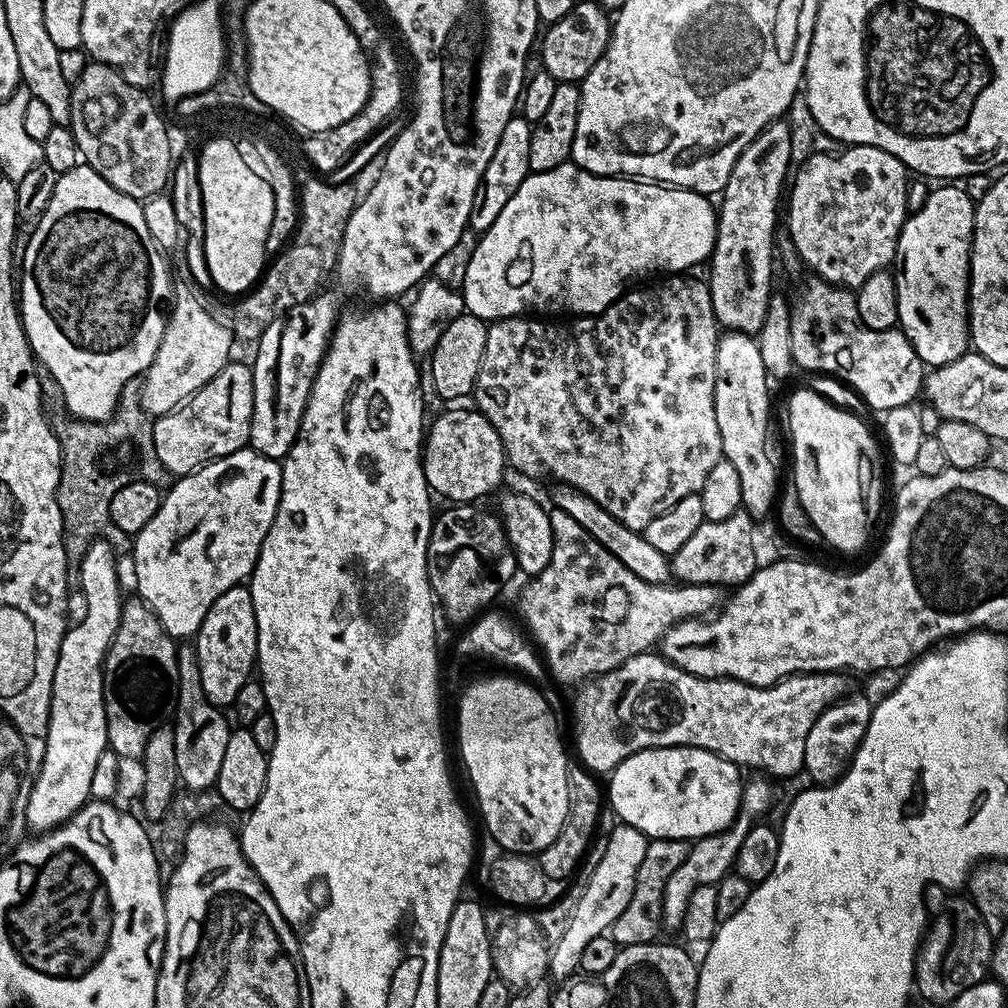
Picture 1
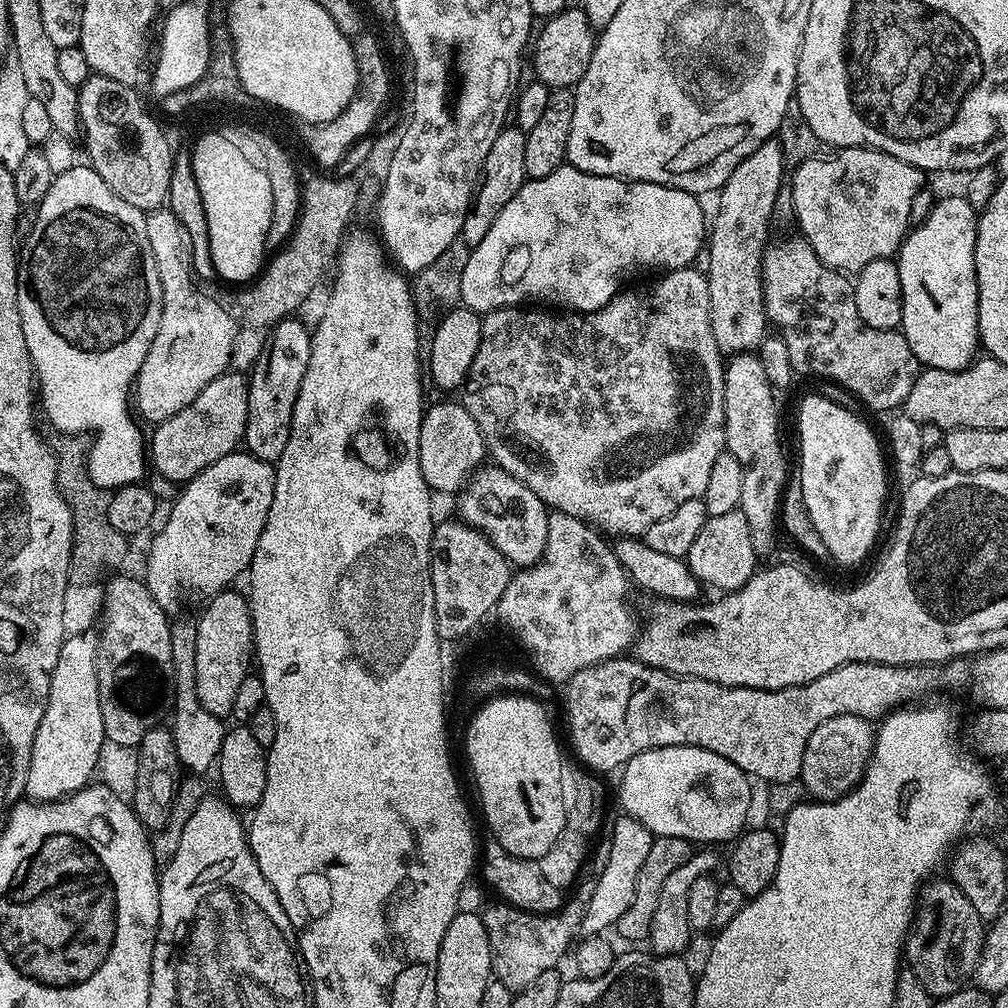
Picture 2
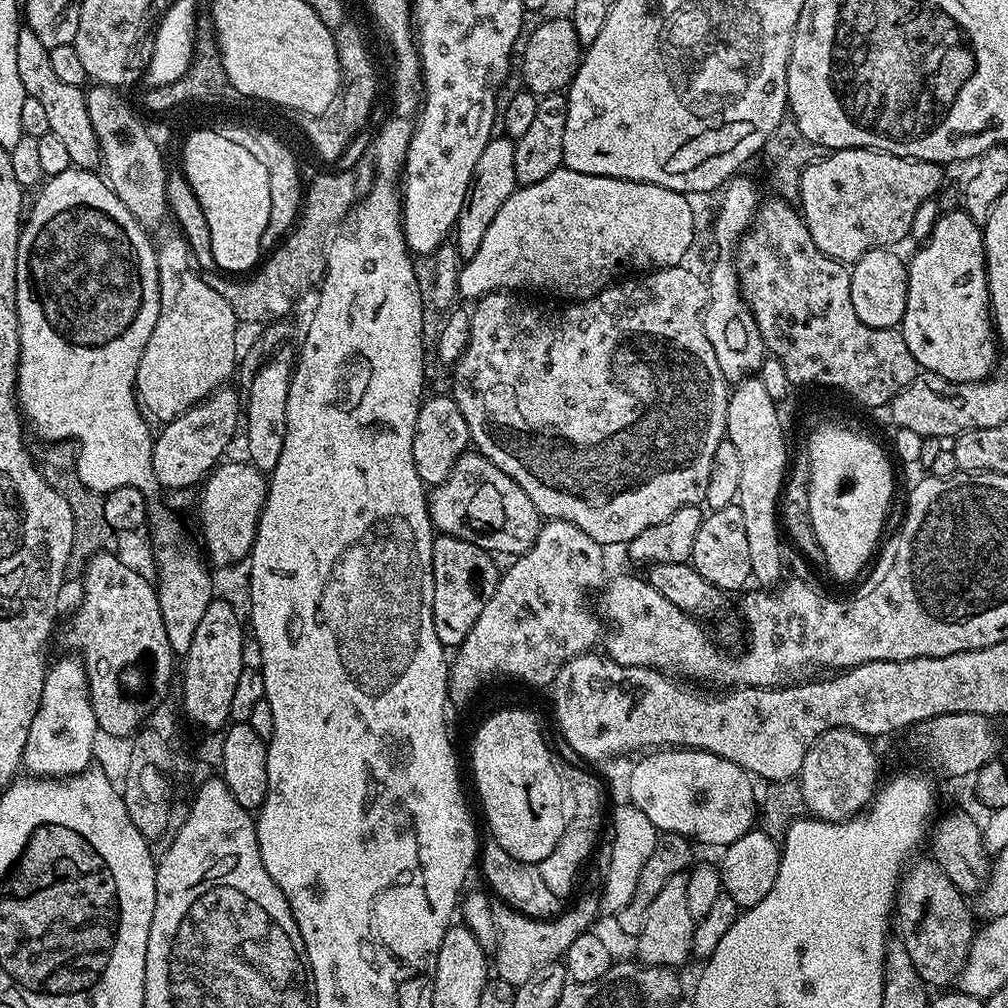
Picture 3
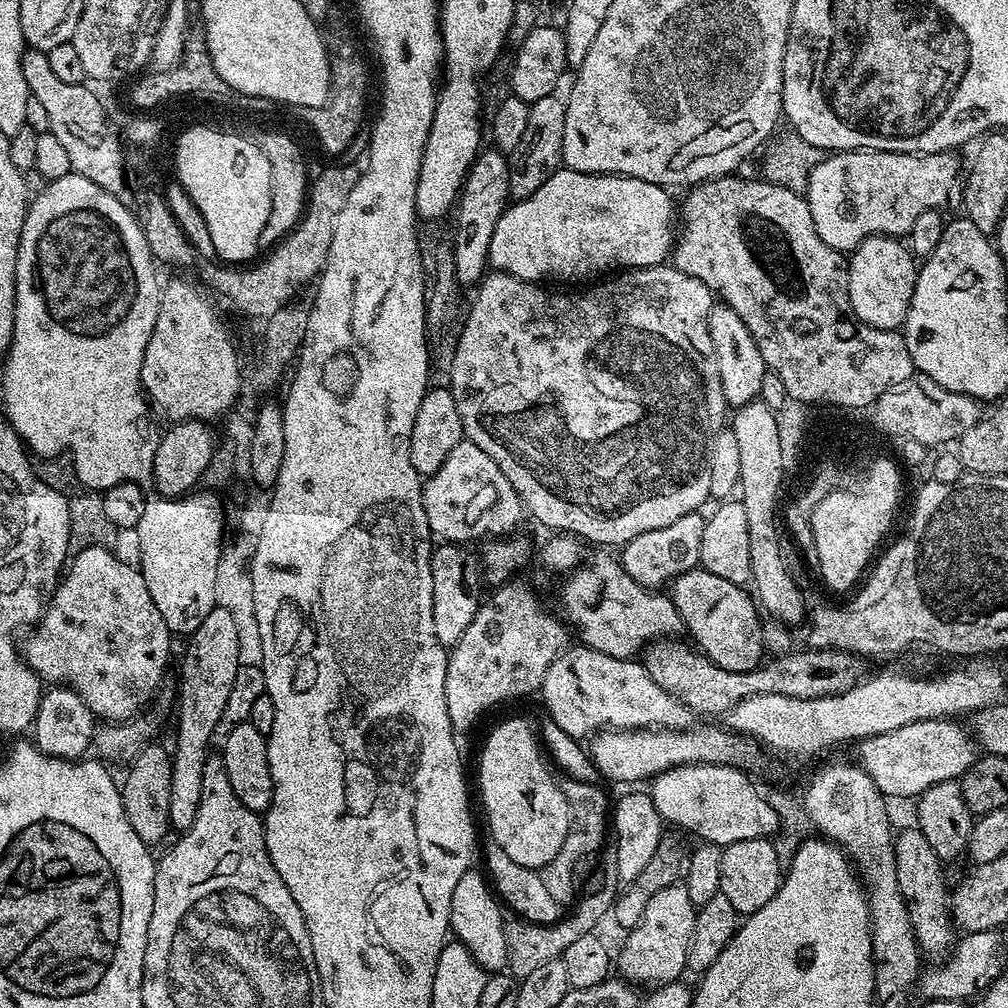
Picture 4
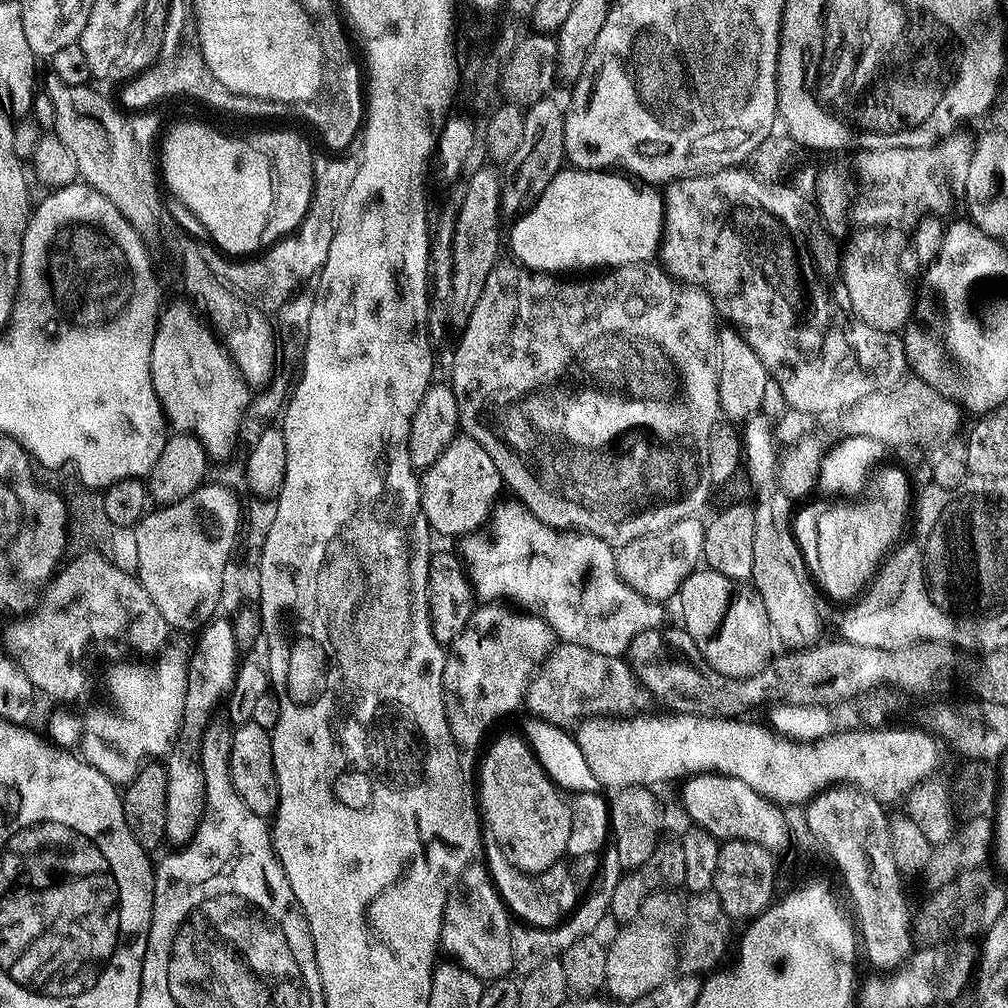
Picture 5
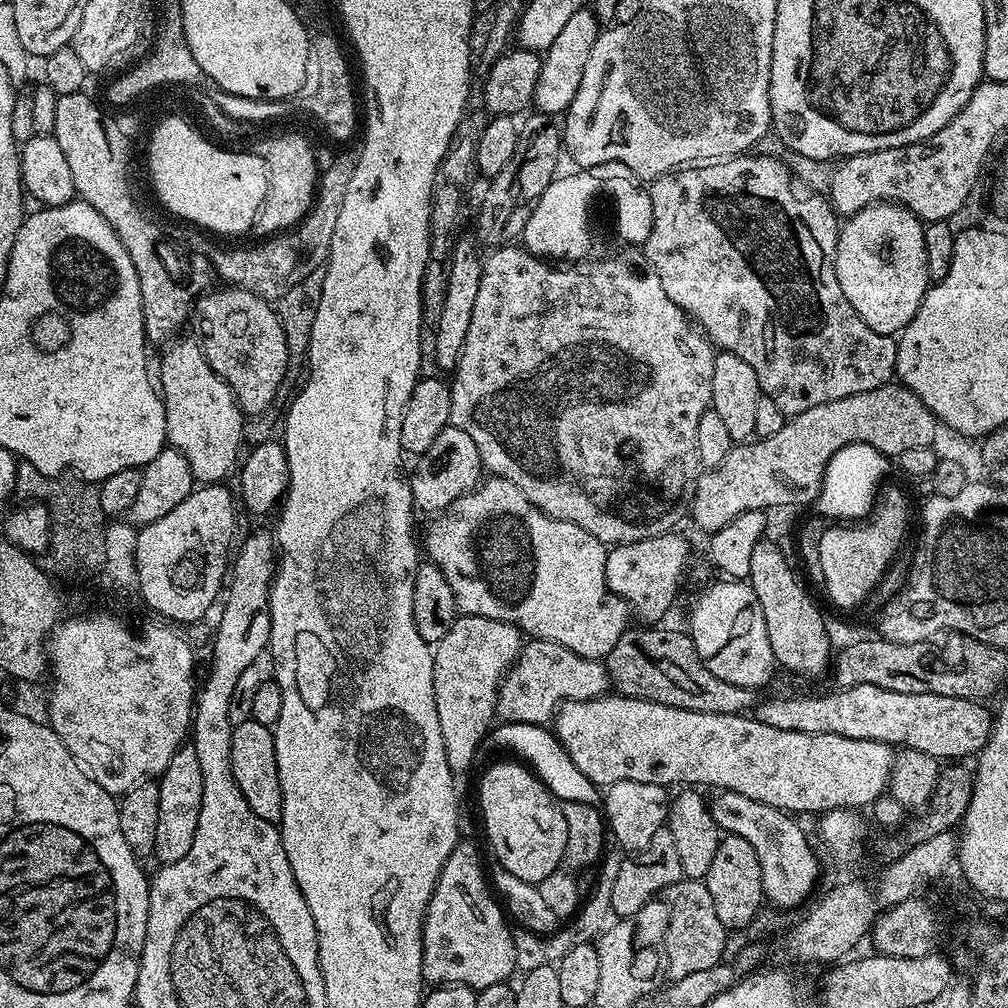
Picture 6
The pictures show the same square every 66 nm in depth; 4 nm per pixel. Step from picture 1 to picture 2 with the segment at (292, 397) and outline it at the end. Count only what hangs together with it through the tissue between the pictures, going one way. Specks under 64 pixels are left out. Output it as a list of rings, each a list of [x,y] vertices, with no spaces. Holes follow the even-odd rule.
[[[285,318],[267,333],[268,345],[260,352],[252,376],[248,382],[248,421],[242,441],[243,447],[259,460],[275,462],[279,460],[286,442],[290,438],[292,411],[298,398],[306,366],[310,362],[312,334],[309,325],[297,318]]]

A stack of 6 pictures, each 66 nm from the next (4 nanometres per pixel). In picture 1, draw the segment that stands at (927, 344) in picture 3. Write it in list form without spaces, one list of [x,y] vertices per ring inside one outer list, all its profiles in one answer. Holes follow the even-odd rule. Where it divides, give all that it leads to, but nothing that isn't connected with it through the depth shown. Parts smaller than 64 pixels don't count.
[[[948,182],[943,186],[933,187],[929,191],[922,208],[909,215],[908,219],[904,221],[899,238],[896,239],[895,263],[897,265],[900,264],[900,269],[895,269],[894,272],[896,278],[896,297],[898,298],[898,327],[900,331],[906,334],[910,346],[914,346],[918,358],[922,358],[922,362],[929,369],[946,366],[950,362],[954,362],[954,358],[962,358],[970,348],[970,337],[968,335],[968,263],[970,262],[970,254],[972,253],[972,235],[974,234],[975,217],[976,201],[967,195],[963,187]]]

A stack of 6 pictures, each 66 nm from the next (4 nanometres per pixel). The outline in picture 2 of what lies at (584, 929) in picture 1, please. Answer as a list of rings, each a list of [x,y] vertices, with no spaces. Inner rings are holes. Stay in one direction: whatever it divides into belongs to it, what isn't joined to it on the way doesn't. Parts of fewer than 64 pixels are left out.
[[[620,814],[620,817],[612,824],[612,833],[608,836],[608,857],[604,860],[604,865],[600,868],[600,877],[596,880],[596,885],[592,888],[592,893],[587,893],[588,905],[584,911],[584,917],[580,923],[580,932],[584,936],[598,936],[615,929],[618,918],[626,914],[630,902],[634,902],[634,882],[638,882],[638,870],[642,870],[642,862],[646,859],[646,853],[650,851],[654,837],[650,829],[642,826],[640,820],[635,820],[633,816]]]

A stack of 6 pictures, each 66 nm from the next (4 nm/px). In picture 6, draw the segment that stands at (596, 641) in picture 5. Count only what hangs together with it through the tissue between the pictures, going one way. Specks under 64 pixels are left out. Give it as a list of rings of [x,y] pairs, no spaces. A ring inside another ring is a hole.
[[[493,475],[488,479],[477,484],[472,491],[462,498],[458,498],[451,506],[439,513],[433,519],[436,521],[428,528],[428,537],[425,540],[423,537],[422,540],[423,547],[426,549],[427,559],[440,568],[446,578],[446,582],[450,582],[450,586],[454,590],[457,609],[465,616],[485,616],[486,618],[501,620],[507,624],[514,625],[521,632],[529,634],[535,639],[549,640],[550,642],[561,644],[570,650],[574,650],[576,654],[584,658],[603,661],[610,654],[610,650],[614,650],[614,646],[618,646],[618,642],[624,639],[630,628],[630,625],[628,625],[628,612],[630,613],[628,601],[614,595],[609,590],[608,583],[606,582],[608,548],[598,538],[594,538],[594,534],[582,530],[582,526],[545,514],[538,506],[534,506],[534,502],[530,502],[530,498],[526,498],[524,491],[512,480],[506,480],[503,476],[498,475]]]

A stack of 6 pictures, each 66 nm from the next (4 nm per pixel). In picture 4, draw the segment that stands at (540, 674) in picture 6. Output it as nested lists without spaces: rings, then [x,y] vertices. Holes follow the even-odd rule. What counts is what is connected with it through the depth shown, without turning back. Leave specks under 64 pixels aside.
[[[569,646],[556,657],[546,670],[538,695],[544,699],[547,719],[575,738],[588,738],[601,730],[617,728],[682,729],[694,720],[688,707],[666,694],[650,678],[643,663],[632,658],[619,660],[583,646]]]

